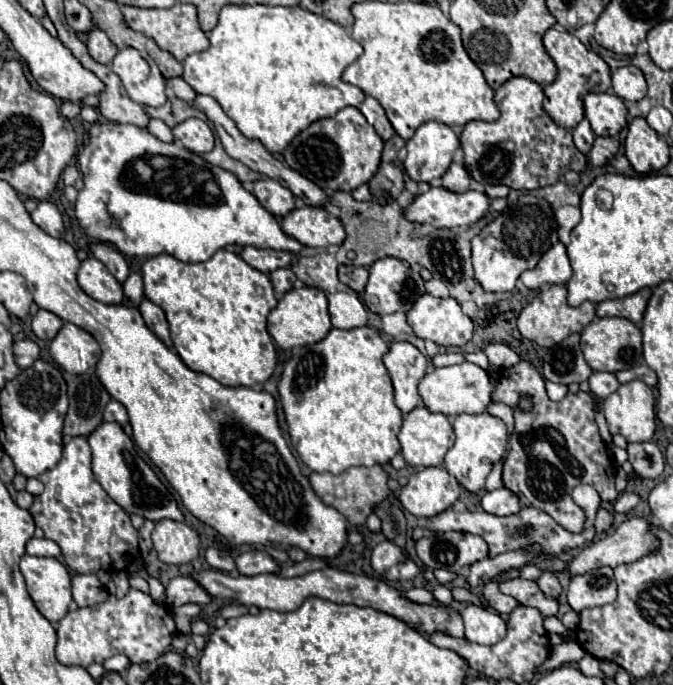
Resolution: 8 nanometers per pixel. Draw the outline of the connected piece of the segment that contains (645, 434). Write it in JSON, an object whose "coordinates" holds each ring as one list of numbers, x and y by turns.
{"coordinates":[[634,379,620,385,602,407,610,433,624,435,628,443,650,441,656,431,654,403,654,391,644,381]]}

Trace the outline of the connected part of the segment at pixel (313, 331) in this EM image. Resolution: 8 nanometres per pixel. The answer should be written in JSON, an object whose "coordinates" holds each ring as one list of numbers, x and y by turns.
{"coordinates":[[316,287,290,289,268,315,268,333,274,337,274,341,282,349,292,349,298,345,312,345,324,339,330,329,332,329,332,323,330,323,330,313,328,313,328,297,322,289,316,289]]}

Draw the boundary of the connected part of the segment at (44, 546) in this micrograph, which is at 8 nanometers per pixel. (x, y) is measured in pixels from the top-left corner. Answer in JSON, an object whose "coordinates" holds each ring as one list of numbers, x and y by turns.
{"coordinates":[[32,537,26,545,26,553,28,555,36,555,36,557,58,557,58,545,50,539,36,539]]}

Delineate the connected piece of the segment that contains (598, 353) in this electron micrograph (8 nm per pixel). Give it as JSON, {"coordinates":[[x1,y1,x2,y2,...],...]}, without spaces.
{"coordinates":[[604,317,604,319,594,319,582,333,580,333,582,341,582,353,584,359,588,361,588,365,594,371,622,371,622,369,630,369,636,365,644,363,642,357,642,333,640,329,628,321,628,319,620,319,620,317]]}

